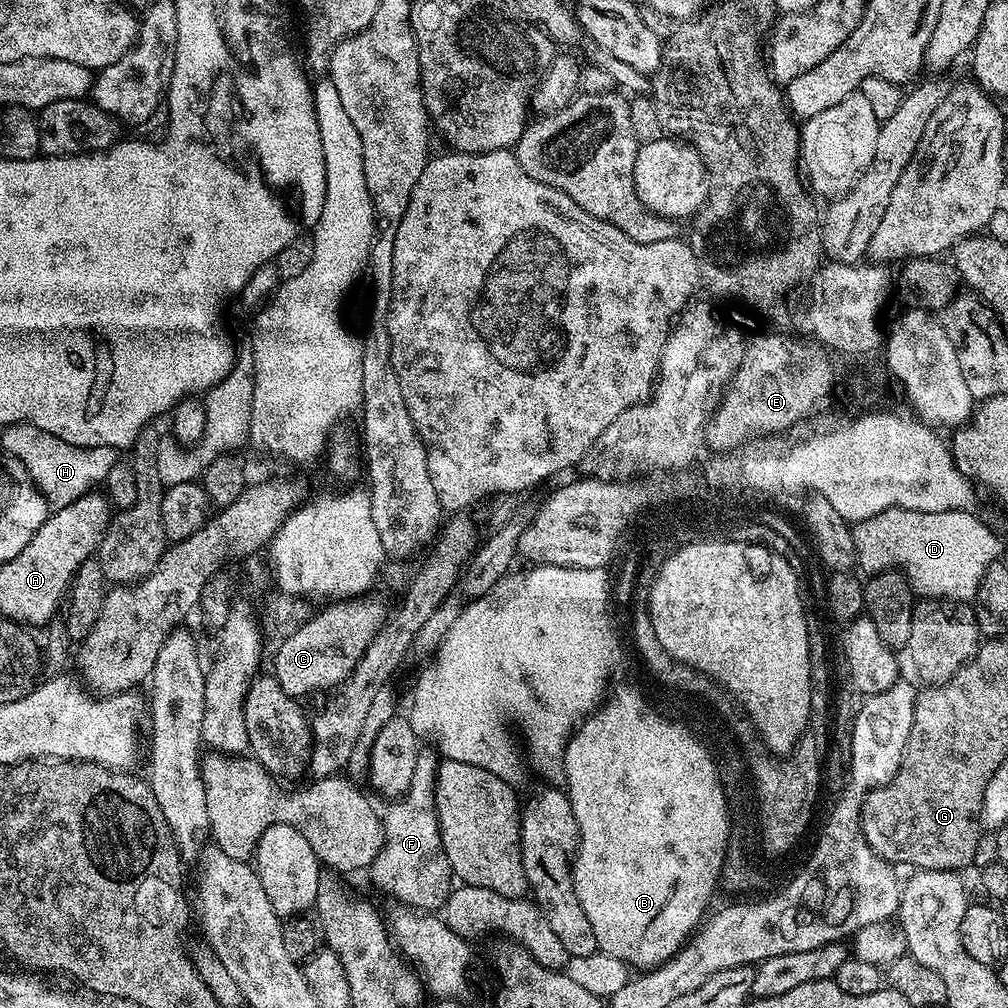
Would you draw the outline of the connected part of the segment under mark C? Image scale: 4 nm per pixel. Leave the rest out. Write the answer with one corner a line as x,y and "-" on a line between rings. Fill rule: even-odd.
348,598
329,604
332,604
329,608
322,609
308,620
306,618
292,632
287,633
274,654
272,674
280,689
292,699
301,699
300,696
326,686
337,687
355,669
387,618
386,608
376,608
376,598
368,598
365,601
364,598

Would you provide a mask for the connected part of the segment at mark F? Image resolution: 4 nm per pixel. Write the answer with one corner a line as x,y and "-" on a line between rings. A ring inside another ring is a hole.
421,751
416,758
414,766
414,778
404,795
393,799
388,808
388,813
382,816
384,830
384,844
380,853
374,858
370,867
372,880
388,896
396,899
397,905
414,908
417,910
436,910
448,899
449,892
454,887
454,877
450,862
444,856
444,847
440,841
440,827
436,817
434,806
434,790
436,789
436,765
437,757
430,753

